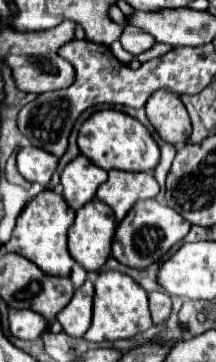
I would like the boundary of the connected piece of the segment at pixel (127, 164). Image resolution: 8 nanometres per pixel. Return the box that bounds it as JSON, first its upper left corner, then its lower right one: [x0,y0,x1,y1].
[78,110,160,172]

